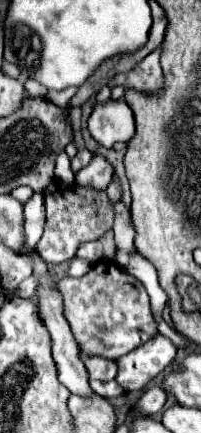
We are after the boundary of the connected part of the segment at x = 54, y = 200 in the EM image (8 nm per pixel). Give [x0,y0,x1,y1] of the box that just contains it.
[37,179,115,263]

